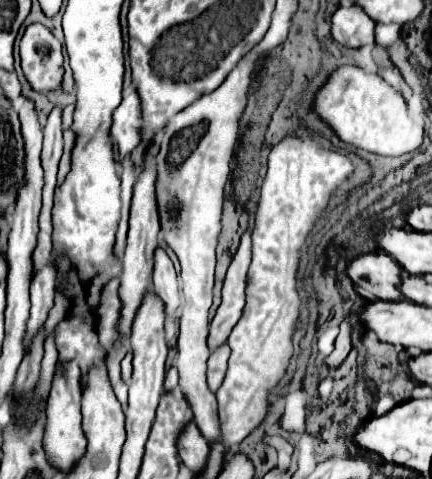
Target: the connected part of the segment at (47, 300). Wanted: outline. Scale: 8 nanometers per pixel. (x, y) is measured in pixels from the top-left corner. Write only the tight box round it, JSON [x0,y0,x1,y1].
[23,264,55,354]

